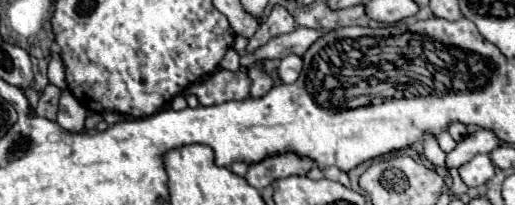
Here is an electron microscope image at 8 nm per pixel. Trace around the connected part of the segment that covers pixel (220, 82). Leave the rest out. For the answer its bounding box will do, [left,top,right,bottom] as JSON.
[187,70,249,106]

